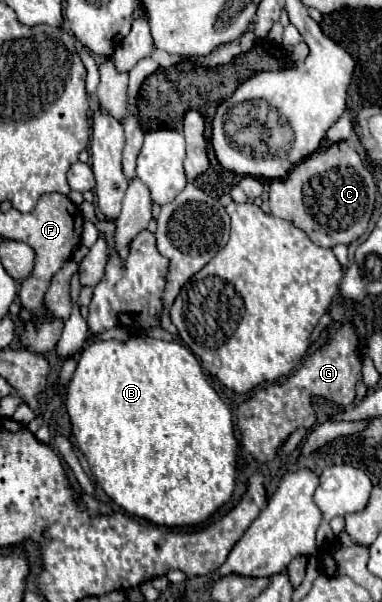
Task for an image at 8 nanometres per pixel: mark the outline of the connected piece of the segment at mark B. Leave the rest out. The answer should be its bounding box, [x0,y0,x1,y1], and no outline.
[67,336,237,528]

